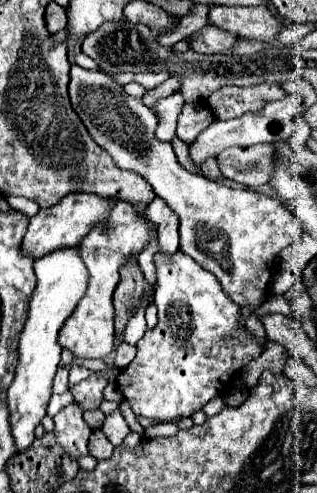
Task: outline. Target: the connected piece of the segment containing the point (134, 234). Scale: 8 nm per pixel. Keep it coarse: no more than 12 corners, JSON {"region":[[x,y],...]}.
{"region":[[128,202],[82,242],[88,292],[58,334],[78,358],[114,350],[120,266],[148,244]]}

